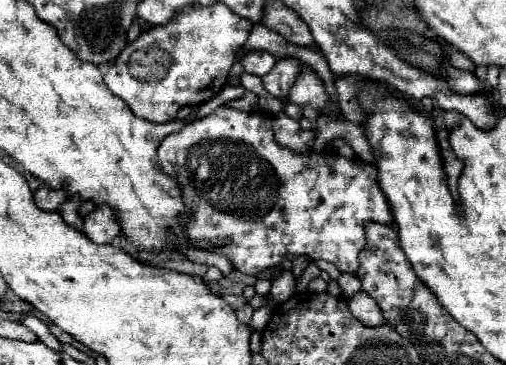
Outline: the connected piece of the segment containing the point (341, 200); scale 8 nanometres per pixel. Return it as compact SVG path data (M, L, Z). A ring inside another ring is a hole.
M219 106L213 114L209 114L205 118L199 118L193 124L187 124L183 130L179 130L175 134L169 134L161 142L161 146L157 148L157 166L161 168L161 172L175 178L181 186L183 200L185 200L185 206L189 210L185 214L181 214L179 220L185 226L187 238L201 244L201 246L213 244L213 240L229 240L221 248L215 246L215 252L225 254L233 262L233 266L243 274L259 274L265 268L277 266L283 260L293 260L301 254L309 256L311 260L323 258L327 262L333 262L339 268L339 272L355 274L357 268L359 268L357 256L359 256L361 248L365 246L363 222L367 222L367 220L381 222L381 224L391 224L393 222L391 212L389 212L389 204L387 204L383 192L377 186L377 168L373 164L365 164L361 160L349 160L349 158L343 158L343 156L337 156L337 154L295 154L295 152L291 152L291 150L287 150L287 148L283 148L275 142L273 130L271 130L271 118L269 118L267 112L257 112L257 110L245 112L245 110L235 110L235 108L229 108L229 106Z

